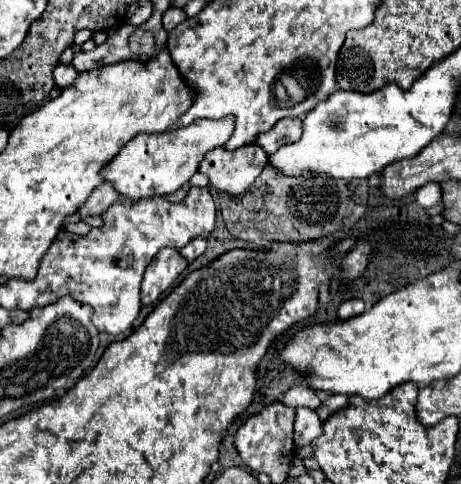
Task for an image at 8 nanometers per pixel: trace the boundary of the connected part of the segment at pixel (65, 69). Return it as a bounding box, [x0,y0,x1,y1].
[53,64,77,88]

